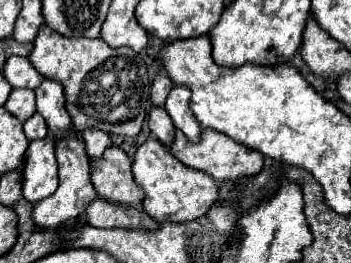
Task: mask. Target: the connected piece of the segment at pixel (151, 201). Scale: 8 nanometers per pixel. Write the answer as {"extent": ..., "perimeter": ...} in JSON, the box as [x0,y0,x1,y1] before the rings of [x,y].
{"extent":[132,137,218,223],"perimeter":[[[150,137],[134,155],[132,171],[136,183],[144,189],[144,211],[158,223],[186,223],[206,217],[210,207],[218,201],[216,181],[202,171],[194,171],[180,163],[160,141]]]}

